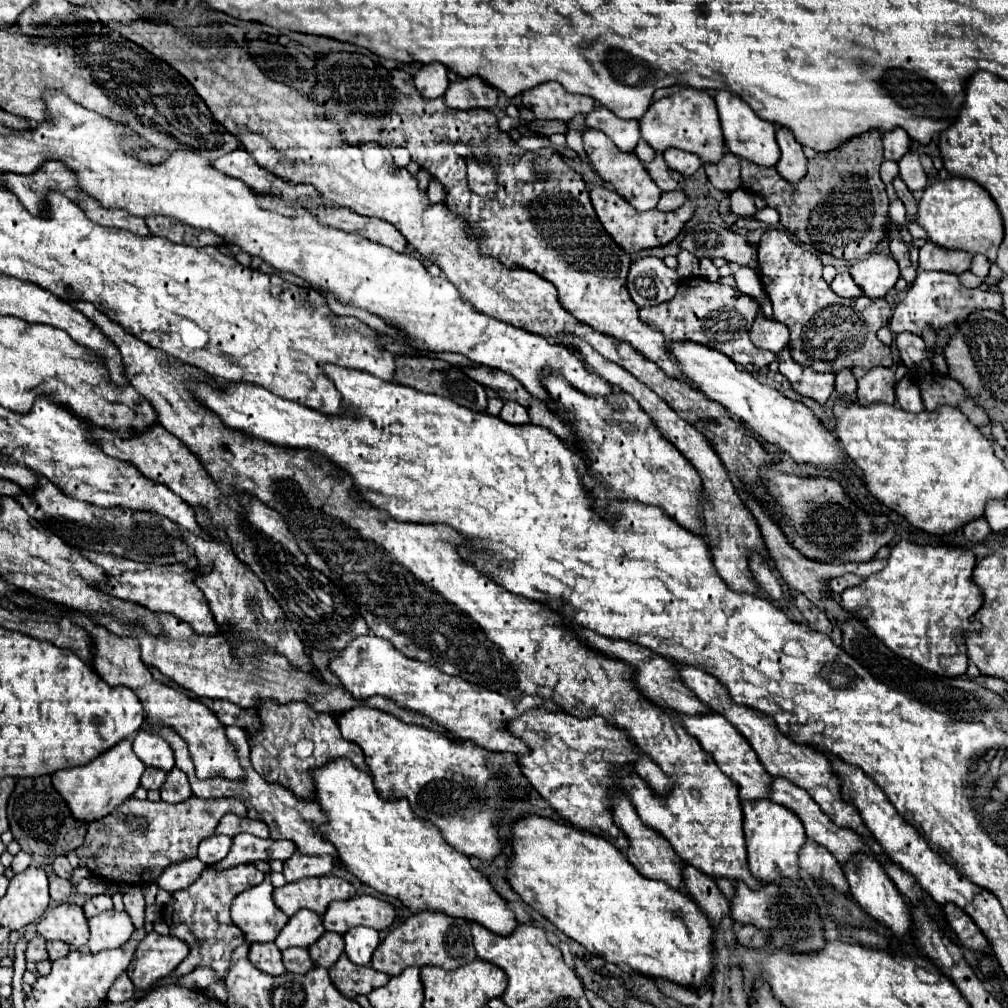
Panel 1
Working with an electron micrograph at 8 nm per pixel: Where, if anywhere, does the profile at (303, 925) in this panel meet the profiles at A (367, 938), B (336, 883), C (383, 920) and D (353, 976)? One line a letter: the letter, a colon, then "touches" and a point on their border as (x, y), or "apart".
A: apart
B: touches (309, 910)
C: touches (323, 924)
D: apart

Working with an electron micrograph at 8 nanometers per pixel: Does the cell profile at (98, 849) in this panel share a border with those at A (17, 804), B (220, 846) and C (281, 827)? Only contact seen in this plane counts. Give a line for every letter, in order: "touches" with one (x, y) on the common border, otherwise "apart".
A: touches (84, 837)
B: touches (201, 841)
C: touches (223, 797)

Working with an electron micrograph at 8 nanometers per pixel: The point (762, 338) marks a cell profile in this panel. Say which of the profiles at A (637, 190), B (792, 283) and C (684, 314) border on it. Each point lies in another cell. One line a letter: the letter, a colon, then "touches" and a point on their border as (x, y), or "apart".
A: apart
B: touches (786, 327)
C: touches (753, 343)

